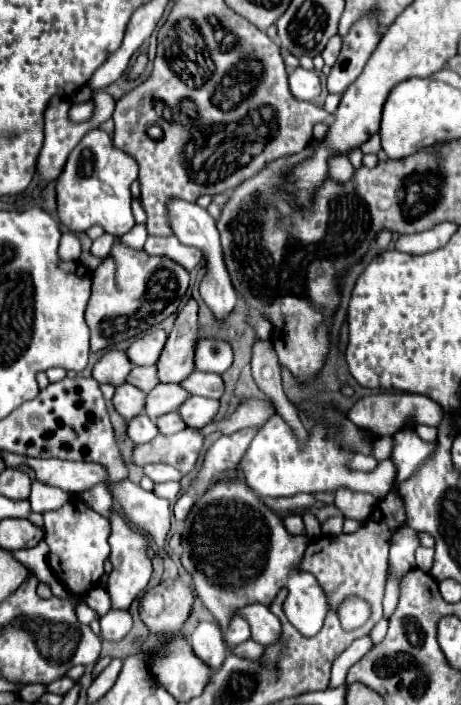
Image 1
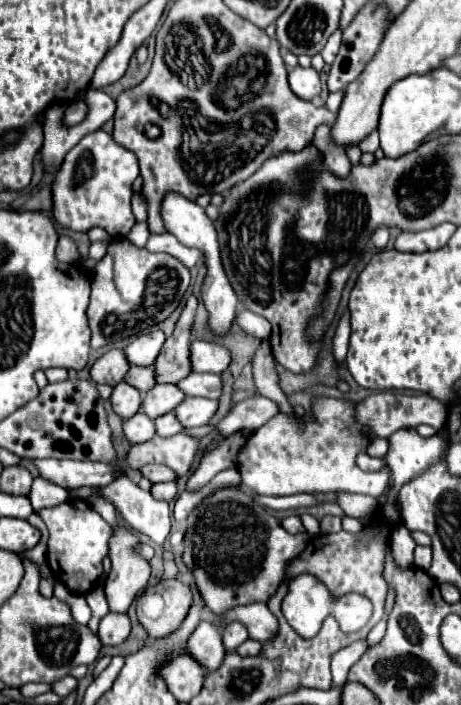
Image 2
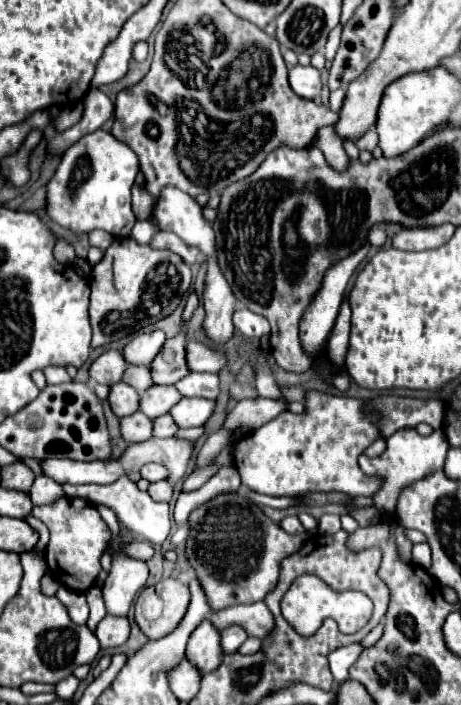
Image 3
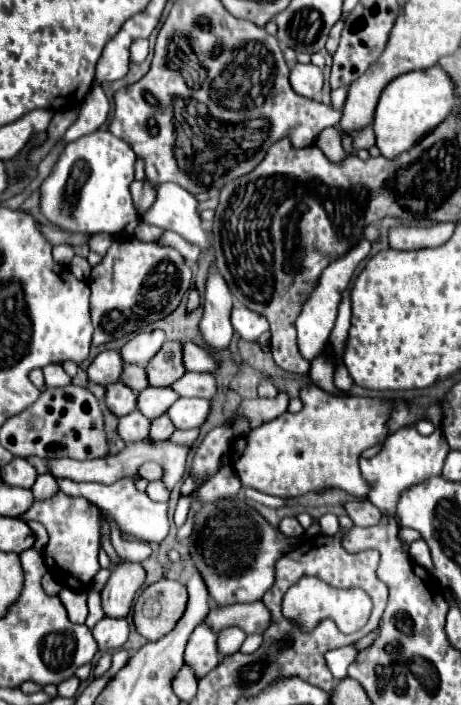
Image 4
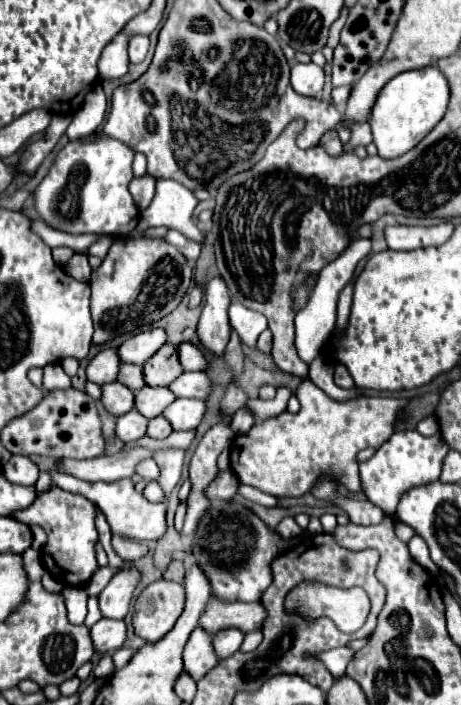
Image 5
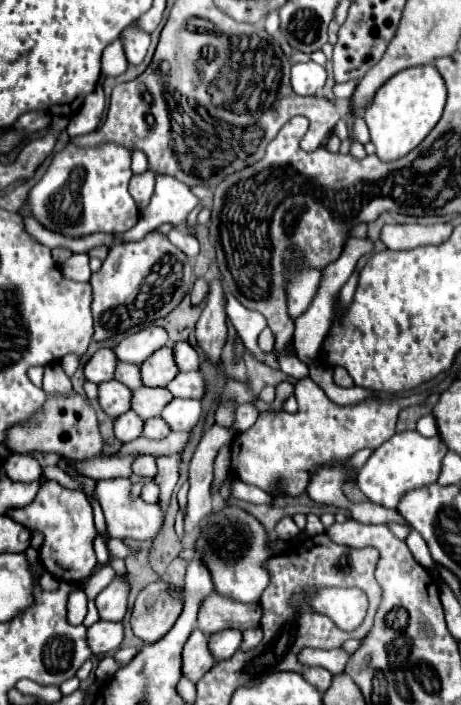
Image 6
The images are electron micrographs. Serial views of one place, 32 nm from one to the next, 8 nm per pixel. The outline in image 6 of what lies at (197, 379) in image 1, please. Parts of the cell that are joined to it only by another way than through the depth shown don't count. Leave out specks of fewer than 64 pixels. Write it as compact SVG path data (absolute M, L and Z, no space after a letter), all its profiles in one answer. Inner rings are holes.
M180 372L166 388L176 398L202 398L206 390L206 382L200 372Z

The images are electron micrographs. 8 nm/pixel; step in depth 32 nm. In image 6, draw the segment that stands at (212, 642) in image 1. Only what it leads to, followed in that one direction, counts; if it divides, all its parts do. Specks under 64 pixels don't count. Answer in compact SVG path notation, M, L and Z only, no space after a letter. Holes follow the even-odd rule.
M194 630L188 642L184 644L182 674L192 682L198 682L214 664L216 660L208 648L208 636L202 634L200 630Z

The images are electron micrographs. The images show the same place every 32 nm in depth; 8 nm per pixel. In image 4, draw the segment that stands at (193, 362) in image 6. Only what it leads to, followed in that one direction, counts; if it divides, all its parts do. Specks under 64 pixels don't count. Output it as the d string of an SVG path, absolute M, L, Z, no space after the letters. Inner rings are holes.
M186 342L184 344L184 366L186 370L192 370L192 372L214 372L218 368L218 360L208 348L198 346L194 342Z

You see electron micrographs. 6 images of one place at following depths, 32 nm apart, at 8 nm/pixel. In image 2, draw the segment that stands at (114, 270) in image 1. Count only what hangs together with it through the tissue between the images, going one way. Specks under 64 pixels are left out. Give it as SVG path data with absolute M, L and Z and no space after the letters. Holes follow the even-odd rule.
M114 240L110 244L106 258L100 260L92 272L92 296L90 296L90 306L86 312L90 330L92 330L92 348L98 350L106 344L138 336L146 328L166 320L178 308L184 292L188 290L188 284L190 284L190 272L176 258L168 254L152 254L146 248L134 248L128 242Z

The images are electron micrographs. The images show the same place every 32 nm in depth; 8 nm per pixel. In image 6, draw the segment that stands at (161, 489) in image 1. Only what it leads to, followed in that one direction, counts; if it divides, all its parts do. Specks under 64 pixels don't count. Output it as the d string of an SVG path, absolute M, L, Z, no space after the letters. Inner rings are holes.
M148 480L148 482L144 484L140 496L142 496L146 502L158 502L158 498L160 498L160 490L158 490L158 486L156 486L152 480Z

